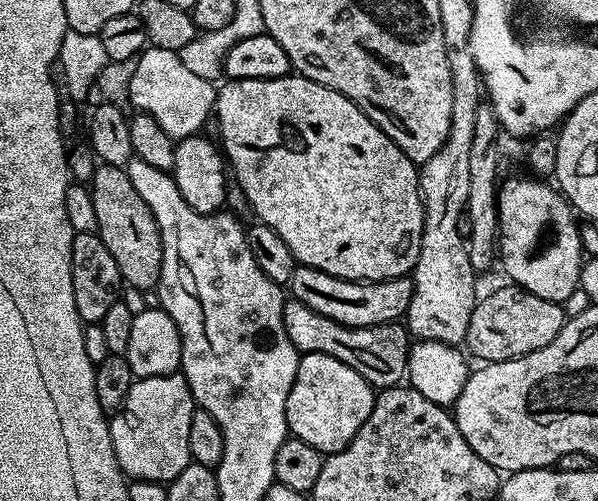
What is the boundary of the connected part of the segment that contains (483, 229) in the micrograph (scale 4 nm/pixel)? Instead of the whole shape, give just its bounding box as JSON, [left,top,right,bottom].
[465,102,502,270]

